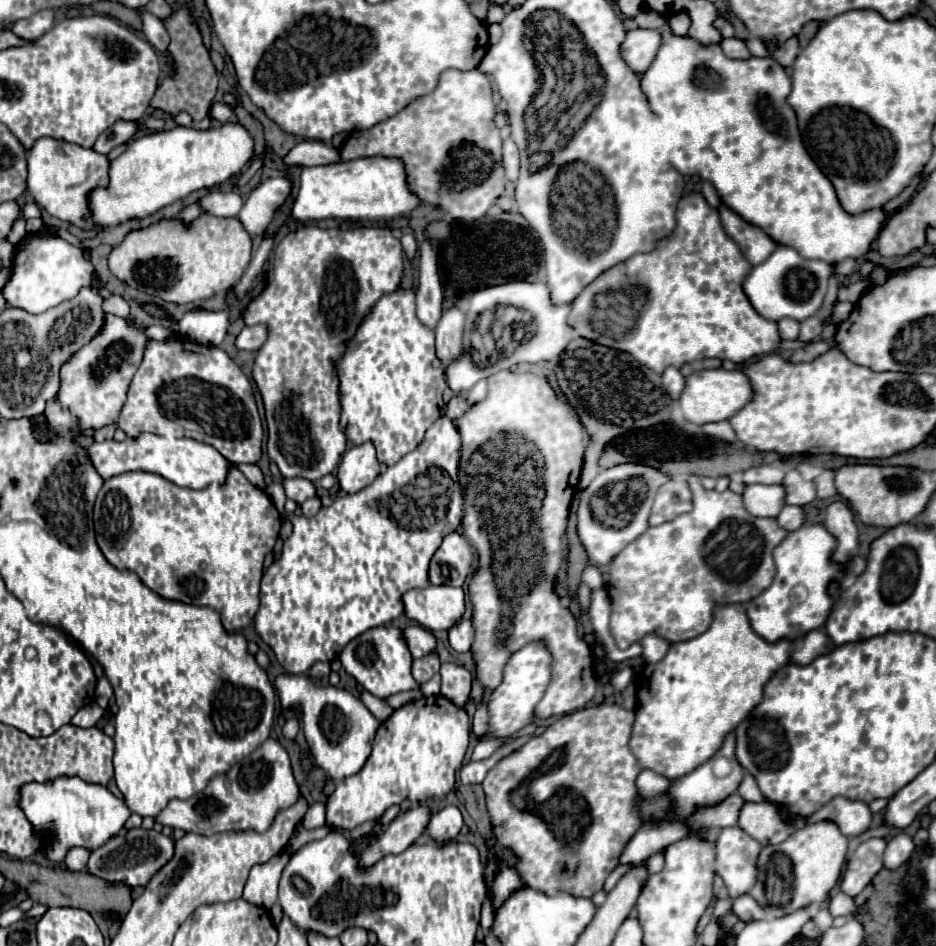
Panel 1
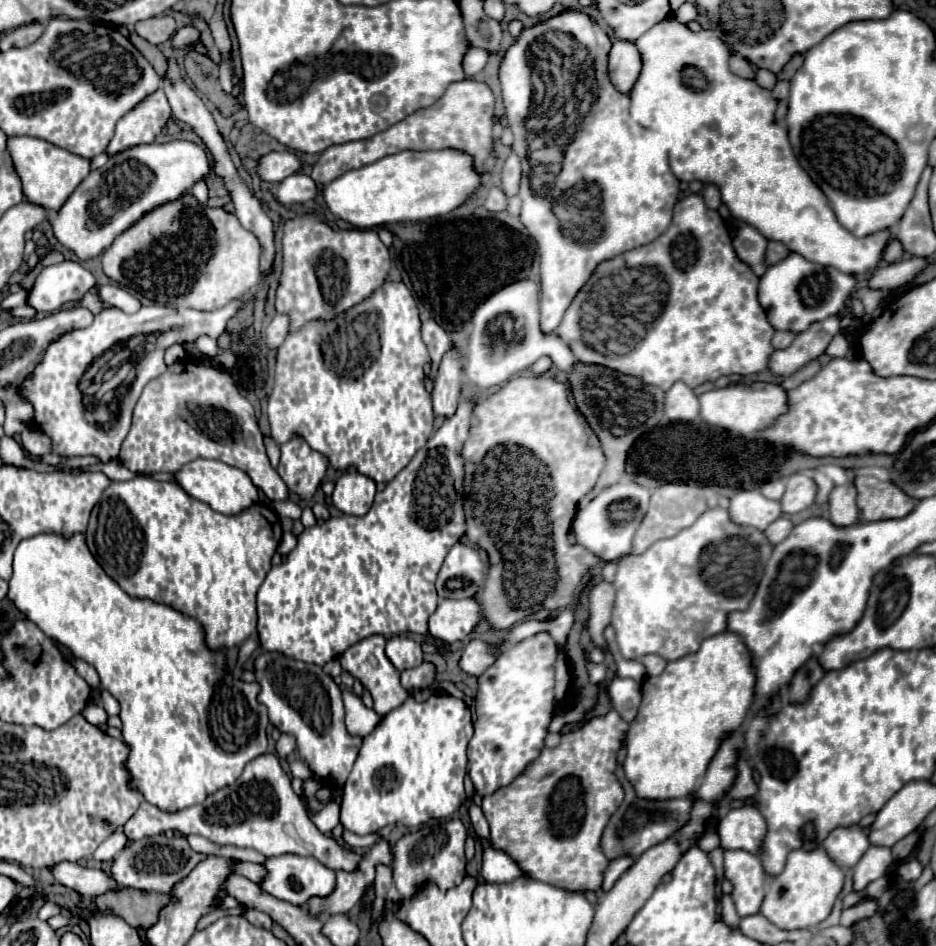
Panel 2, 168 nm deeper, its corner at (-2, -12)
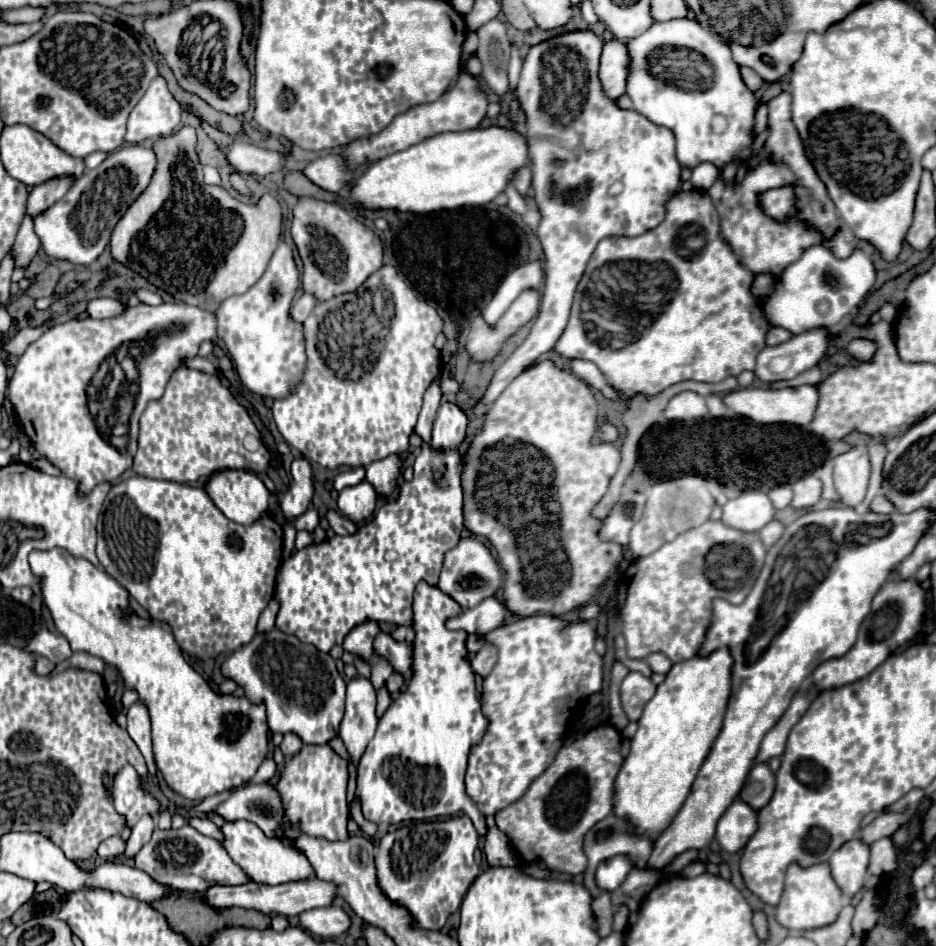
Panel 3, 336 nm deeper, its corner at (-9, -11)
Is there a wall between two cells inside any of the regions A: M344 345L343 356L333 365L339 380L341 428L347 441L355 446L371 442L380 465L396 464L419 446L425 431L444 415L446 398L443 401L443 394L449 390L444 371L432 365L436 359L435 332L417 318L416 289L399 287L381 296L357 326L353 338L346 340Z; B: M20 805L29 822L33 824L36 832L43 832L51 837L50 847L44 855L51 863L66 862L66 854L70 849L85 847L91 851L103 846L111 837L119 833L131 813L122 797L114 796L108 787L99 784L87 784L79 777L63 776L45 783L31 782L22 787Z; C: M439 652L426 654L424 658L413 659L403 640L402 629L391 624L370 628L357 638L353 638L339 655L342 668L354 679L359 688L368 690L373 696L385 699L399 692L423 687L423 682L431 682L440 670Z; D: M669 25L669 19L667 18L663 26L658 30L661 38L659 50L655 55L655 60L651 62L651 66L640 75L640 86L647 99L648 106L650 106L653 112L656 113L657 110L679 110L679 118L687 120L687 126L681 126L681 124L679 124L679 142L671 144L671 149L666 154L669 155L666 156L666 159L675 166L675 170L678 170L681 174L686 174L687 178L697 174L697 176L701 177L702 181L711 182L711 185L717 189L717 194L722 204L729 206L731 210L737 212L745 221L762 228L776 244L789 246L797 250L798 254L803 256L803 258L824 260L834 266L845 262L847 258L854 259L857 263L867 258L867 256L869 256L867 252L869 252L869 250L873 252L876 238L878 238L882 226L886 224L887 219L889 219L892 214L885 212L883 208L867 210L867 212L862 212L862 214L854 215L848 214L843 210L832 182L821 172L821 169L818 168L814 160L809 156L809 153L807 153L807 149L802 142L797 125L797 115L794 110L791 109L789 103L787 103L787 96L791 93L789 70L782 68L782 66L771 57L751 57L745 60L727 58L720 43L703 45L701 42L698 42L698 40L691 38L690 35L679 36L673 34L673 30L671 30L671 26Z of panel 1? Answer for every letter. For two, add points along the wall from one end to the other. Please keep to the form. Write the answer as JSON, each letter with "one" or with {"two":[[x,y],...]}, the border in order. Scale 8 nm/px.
{"A":"one","B":"one","C":{"two":[[413,659],[410,665],[410,674],[421,686]]},"D":"one"}

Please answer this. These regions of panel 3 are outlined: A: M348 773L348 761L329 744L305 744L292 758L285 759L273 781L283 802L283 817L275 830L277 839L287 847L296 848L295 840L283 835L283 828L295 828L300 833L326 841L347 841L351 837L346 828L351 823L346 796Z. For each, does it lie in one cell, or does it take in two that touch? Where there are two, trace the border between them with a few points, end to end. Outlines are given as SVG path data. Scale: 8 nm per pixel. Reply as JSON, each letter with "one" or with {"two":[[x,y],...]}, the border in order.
{"A":"one"}

